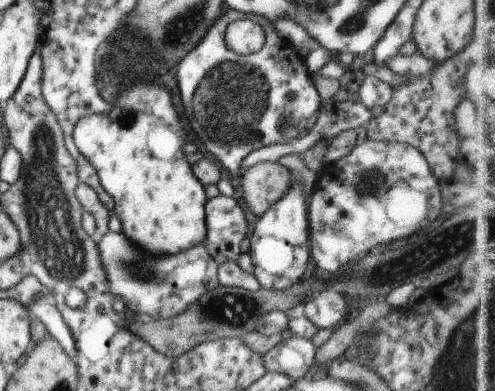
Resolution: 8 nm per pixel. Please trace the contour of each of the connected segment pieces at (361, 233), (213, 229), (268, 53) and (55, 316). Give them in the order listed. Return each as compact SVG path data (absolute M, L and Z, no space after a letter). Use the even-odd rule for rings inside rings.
M370 139L364 140L362 144L355 146L353 150L346 156L342 157L334 164L325 165L323 167L322 175L318 176L316 185L311 194L310 205L308 211L308 224L309 224L309 246L310 246L310 258L316 262L316 264L322 268L325 272L336 273L344 265L348 265L351 262L357 262L364 254L368 254L369 251L375 248L381 248L386 243L393 243L394 241L408 240L409 236L420 233L422 228L432 224L438 214L442 212L442 198L440 198L440 187L438 186L438 179L432 174L431 167L428 166L427 159L423 154L420 154L416 147L404 142L384 142L373 141Z
M218 195L206 203L206 242L217 264L236 262L248 230L246 214L233 197Z
M230 8L223 10L220 18L208 28L208 34L200 40L200 44L184 56L184 60L178 64L176 80L180 88L180 98L186 108L186 116L190 114L192 130L206 150L215 156L224 170L236 179L242 178L240 166L248 154L270 144L284 144L300 137L311 125L312 119L322 104L300 52L291 49L286 41L278 36L276 28L266 18L244 14ZM244 19L256 22L265 34L264 46L258 52L246 56L232 52L225 41L228 24Z
M49 294L46 296L36 296L34 302L28 306L28 310L32 317L39 318L51 336L62 344L64 352L68 356L76 356L76 342L74 342L73 333L62 318L60 312L51 304L51 297Z

